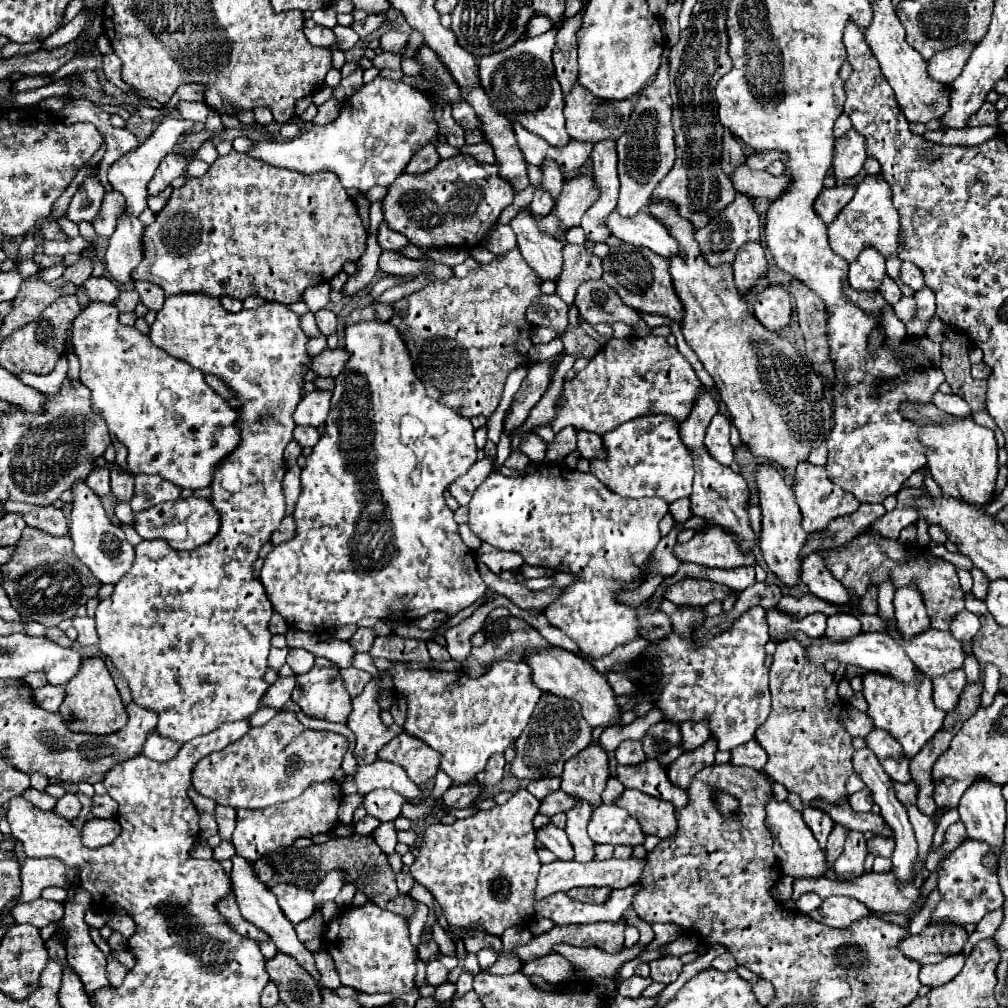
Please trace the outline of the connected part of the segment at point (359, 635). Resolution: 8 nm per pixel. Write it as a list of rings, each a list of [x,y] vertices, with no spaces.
[[[357,629],[355,635],[349,639],[349,645],[355,649],[355,651],[369,651],[371,645],[373,645],[373,639],[375,639],[375,631],[373,629]]]

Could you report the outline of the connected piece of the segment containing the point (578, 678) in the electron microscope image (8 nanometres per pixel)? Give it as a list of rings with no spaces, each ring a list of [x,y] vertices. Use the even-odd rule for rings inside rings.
[[[551,647],[551,649],[541,649],[541,651],[527,651],[525,663],[531,667],[533,683],[541,691],[549,691],[553,695],[569,697],[569,699],[577,701],[581,705],[581,713],[583,713],[585,721],[591,727],[607,725],[609,721],[621,717],[619,715],[621,707],[617,703],[617,695],[615,695],[613,687],[607,683],[605,675],[599,673],[589,661],[581,659],[579,655],[565,651],[561,647]]]

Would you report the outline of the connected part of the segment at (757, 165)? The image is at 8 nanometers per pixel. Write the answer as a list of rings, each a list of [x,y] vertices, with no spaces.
[[[769,151],[764,154],[756,154],[749,159],[747,159],[747,165],[755,170],[766,170],[766,168],[775,160],[780,159],[779,153],[777,151]]]

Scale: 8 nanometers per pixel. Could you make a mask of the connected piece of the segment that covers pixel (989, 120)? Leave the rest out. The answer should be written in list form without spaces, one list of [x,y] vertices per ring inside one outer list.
[[[983,103],[981,109],[977,113],[973,113],[969,117],[969,123],[967,125],[993,125],[993,127],[999,127],[999,117],[1001,117],[1001,111],[995,109],[993,103]]]

